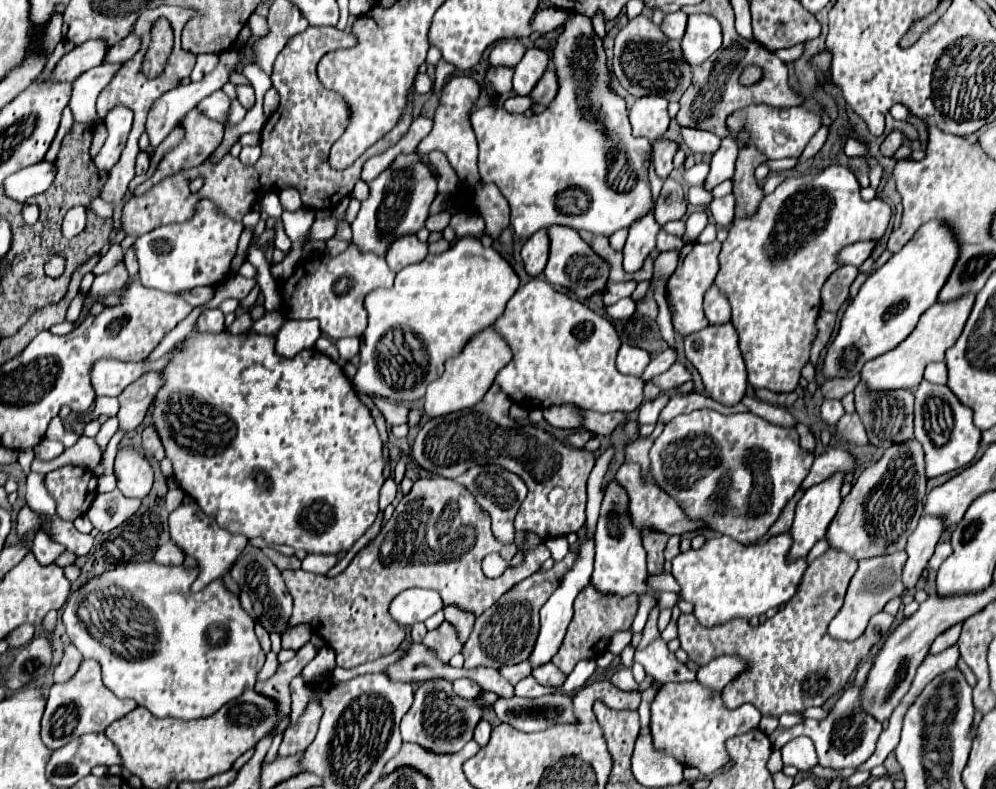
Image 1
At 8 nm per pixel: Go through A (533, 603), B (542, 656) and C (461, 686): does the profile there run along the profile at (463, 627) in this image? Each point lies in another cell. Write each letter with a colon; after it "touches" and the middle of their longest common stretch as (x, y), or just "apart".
A: touches (471, 631)
B: apart
C: apart

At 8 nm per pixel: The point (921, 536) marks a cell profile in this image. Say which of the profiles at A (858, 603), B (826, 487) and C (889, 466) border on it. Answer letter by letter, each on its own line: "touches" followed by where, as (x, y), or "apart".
A: touches (902, 571)
B: apart
C: touches (912, 531)

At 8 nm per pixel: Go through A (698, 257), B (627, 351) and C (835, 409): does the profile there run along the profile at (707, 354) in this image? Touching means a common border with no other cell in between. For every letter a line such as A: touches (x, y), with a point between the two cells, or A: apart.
A: touches (696, 331)
B: apart
C: apart

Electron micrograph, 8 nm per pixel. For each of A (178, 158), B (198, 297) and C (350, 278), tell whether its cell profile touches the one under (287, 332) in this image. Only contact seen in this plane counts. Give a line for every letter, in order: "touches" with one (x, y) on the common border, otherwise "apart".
A: apart
B: apart
C: touches (308, 318)

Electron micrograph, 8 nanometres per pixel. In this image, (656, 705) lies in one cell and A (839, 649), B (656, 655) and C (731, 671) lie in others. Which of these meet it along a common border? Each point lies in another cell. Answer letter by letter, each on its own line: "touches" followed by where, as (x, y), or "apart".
A: touches (740, 705)
B: touches (678, 681)
C: touches (707, 685)

